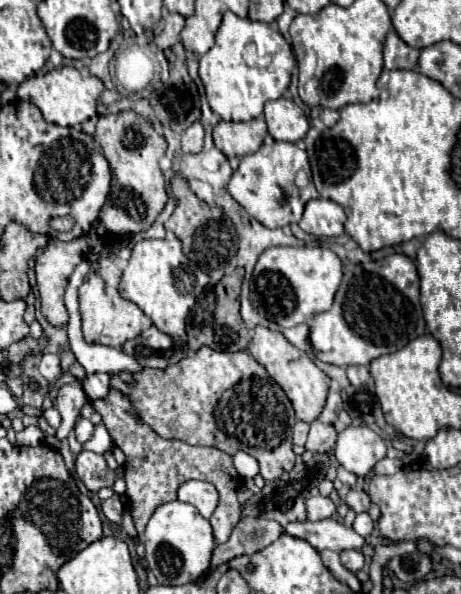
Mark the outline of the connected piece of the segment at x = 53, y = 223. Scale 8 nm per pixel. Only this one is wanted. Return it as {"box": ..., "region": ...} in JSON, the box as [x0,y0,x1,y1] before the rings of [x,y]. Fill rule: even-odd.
{"box":[49,216,75,232],"region":[[[65,216],[51,219],[49,225],[58,231],[66,232],[71,230],[74,223],[75,221],[72,217]]]}

